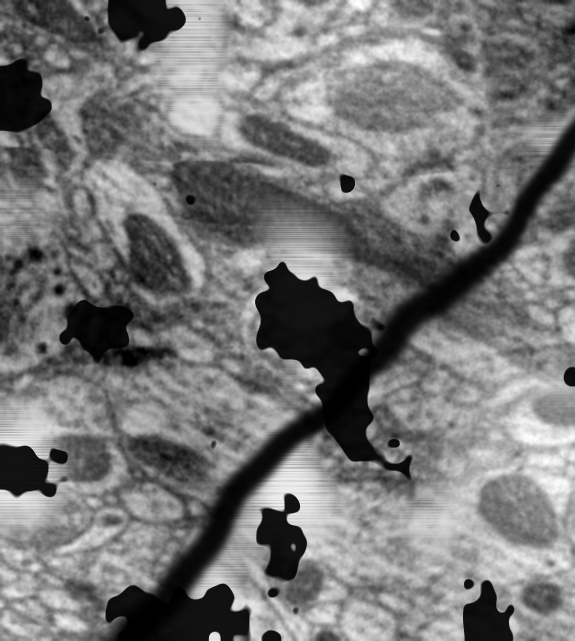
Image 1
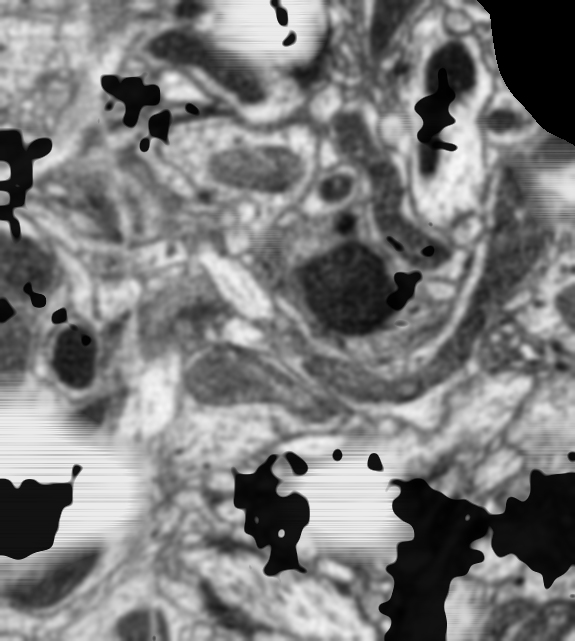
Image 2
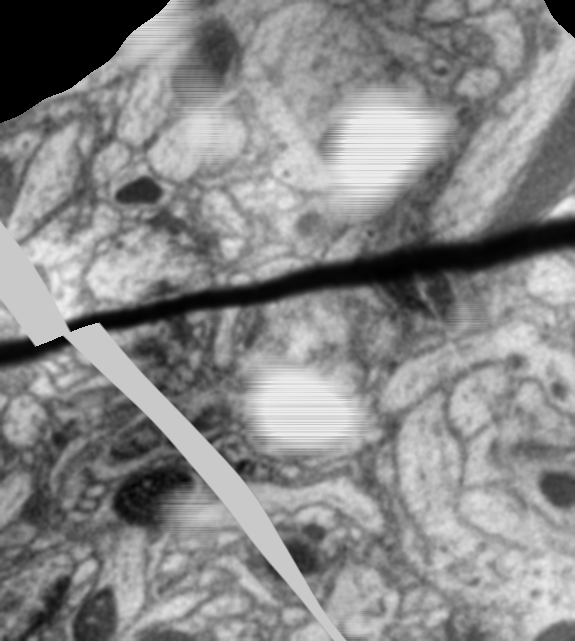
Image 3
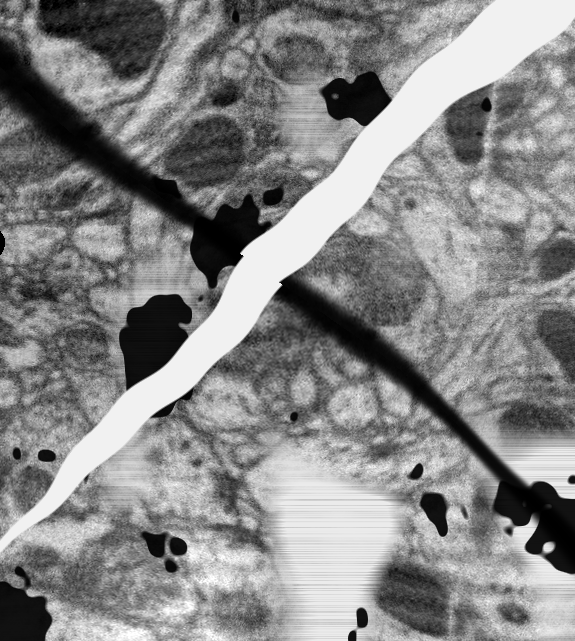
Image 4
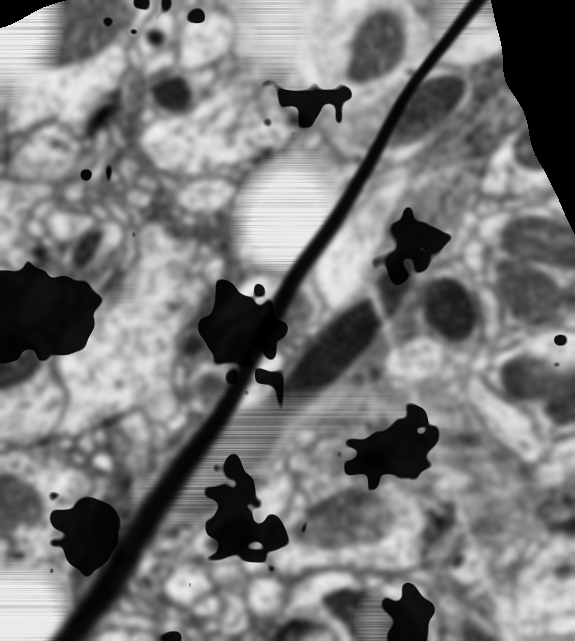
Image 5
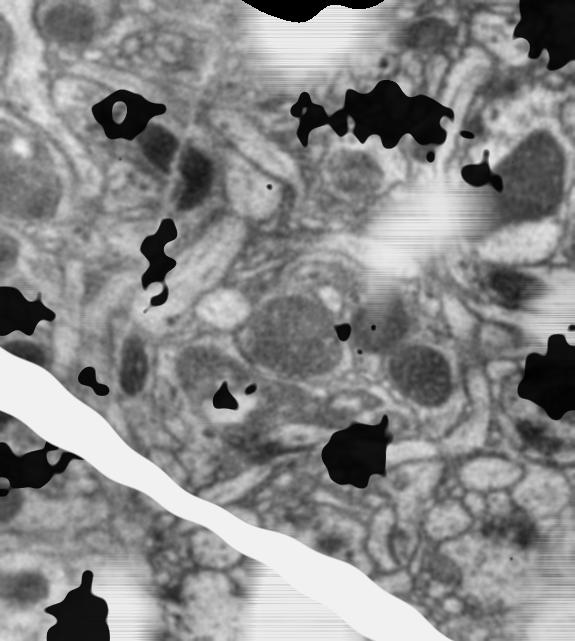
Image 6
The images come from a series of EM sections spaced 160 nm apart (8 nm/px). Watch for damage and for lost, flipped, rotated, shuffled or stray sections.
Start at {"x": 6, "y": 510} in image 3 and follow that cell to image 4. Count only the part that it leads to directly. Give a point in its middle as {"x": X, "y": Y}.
{"x": 107, "y": 243}

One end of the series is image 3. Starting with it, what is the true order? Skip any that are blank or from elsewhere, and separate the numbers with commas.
3, 6, 4, 2, 5, 1

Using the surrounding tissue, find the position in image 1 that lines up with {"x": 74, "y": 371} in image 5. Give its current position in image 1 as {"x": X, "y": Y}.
{"x": 129, "y": 420}

